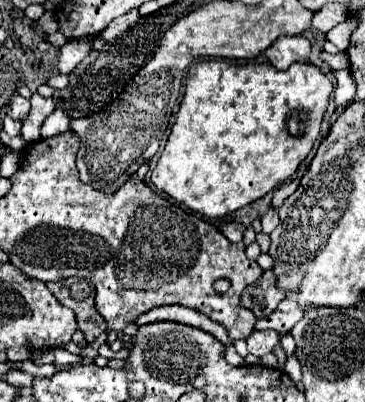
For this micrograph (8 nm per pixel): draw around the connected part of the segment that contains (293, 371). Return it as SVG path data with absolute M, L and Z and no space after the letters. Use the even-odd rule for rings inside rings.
M294 355L287 357L283 371L291 378L291 380L293 380L295 384L300 382L302 379L301 365Z

